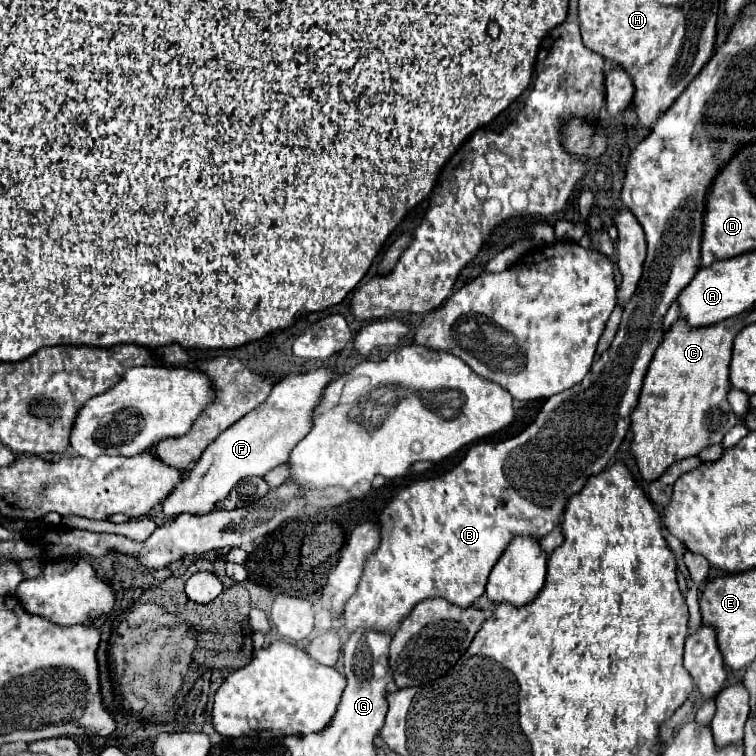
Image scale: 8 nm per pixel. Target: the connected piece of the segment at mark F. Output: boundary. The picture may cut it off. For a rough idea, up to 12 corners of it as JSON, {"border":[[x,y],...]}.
{"border":[[334,369],[288,373],[162,503],[208,513],[288,461]]}

